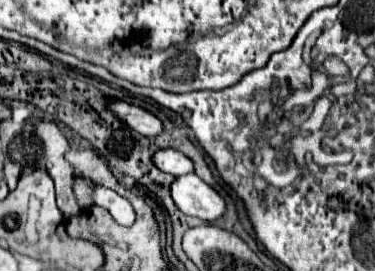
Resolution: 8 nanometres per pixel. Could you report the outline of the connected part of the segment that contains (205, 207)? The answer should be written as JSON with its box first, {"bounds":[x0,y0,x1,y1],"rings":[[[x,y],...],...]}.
{"bounds":[171,173,225,221],"rings":[[[195,173],[175,177],[171,183],[171,197],[185,215],[201,217],[203,221],[215,221],[225,211],[223,197]]]}

